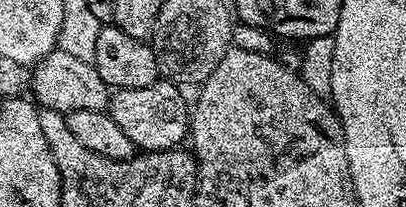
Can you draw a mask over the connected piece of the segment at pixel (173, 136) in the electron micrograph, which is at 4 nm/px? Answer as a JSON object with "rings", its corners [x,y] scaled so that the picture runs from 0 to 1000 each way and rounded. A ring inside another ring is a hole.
{"rings":[[[419,391],[357,411],[357,430],[283,430],[268,459],[268,546],[345,734],[429,729],[466,652],[466,498],[441,440]]]}

